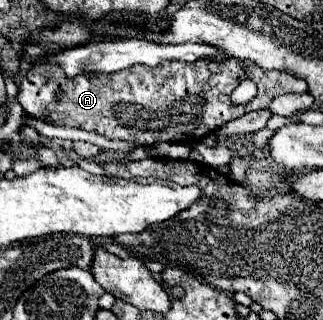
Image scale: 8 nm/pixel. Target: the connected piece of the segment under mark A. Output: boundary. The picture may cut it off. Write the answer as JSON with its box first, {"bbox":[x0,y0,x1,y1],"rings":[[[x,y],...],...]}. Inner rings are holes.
{"bbox":[18,60,306,144],"rings":[[[196,60],[196,62],[168,62],[168,64],[158,64],[156,68],[150,66],[140,66],[134,64],[132,68],[112,72],[112,74],[96,74],[96,76],[80,76],[76,80],[68,80],[64,76],[62,68],[56,68],[56,64],[38,64],[28,70],[28,74],[22,78],[20,88],[18,88],[18,102],[22,104],[24,112],[36,120],[44,120],[48,124],[56,126],[74,126],[82,128],[88,132],[98,132],[106,138],[122,138],[130,140],[136,144],[152,144],[158,140],[164,142],[200,142],[206,134],[214,132],[218,126],[226,124],[228,120],[233,120],[251,111],[266,109],[270,106],[272,98],[278,94],[288,94],[288,92],[306,92],[306,82],[280,70],[264,70],[252,62],[246,60]],[[250,78],[258,86],[258,94],[244,106],[236,106],[230,100],[232,90],[242,82]]]}

